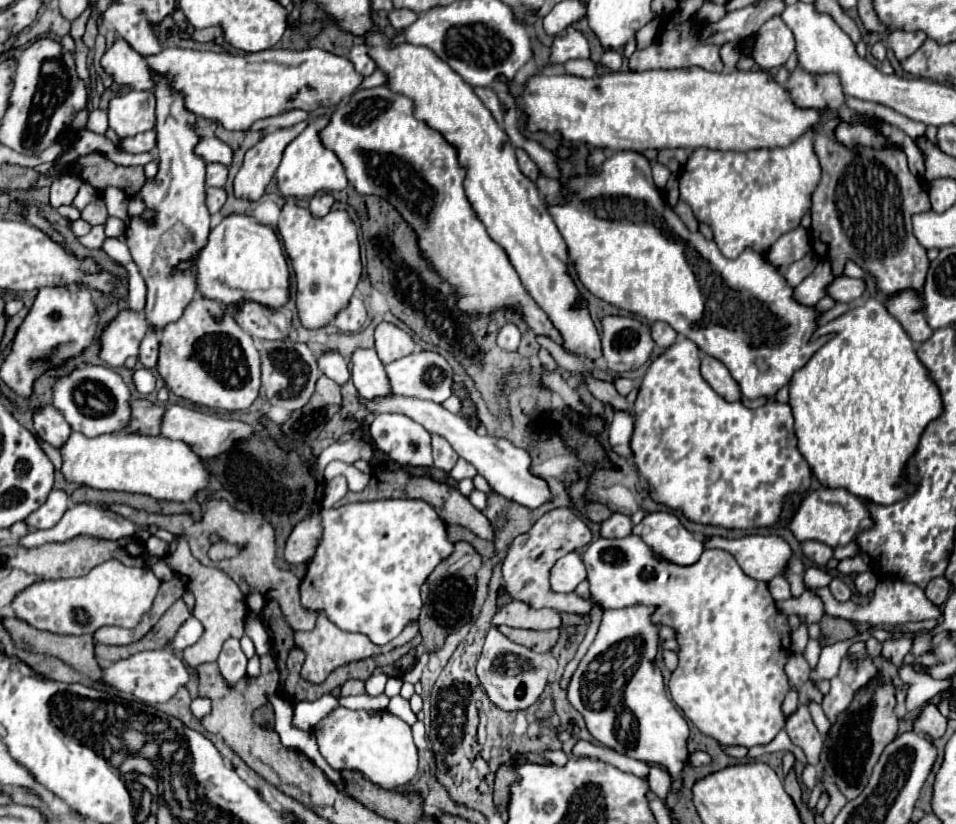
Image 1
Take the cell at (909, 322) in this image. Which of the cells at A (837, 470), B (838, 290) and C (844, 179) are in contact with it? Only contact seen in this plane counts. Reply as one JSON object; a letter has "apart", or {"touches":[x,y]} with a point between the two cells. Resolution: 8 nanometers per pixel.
{"A":{"touches":[898,321]},"B":"apart","C":{"touches":[901,292]}}

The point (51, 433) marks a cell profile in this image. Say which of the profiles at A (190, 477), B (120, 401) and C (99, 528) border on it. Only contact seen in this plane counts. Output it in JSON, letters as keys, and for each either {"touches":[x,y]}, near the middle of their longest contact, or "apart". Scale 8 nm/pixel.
{"A":{"touches":[66,440]},"B":{"touches":[63,416]},"C":"apart"}

